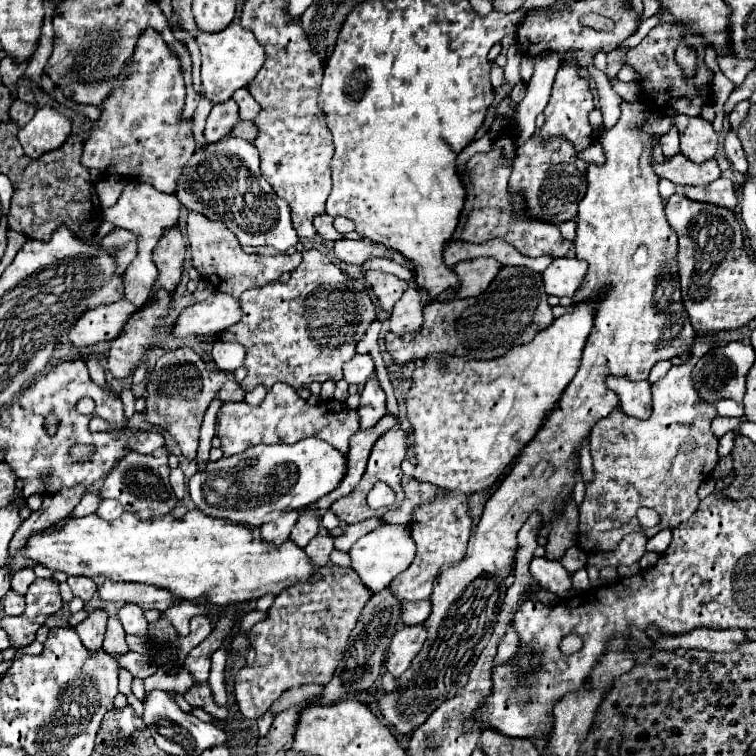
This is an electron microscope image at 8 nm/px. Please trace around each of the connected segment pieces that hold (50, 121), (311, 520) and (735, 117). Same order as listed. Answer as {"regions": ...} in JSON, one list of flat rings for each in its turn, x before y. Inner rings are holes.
{"regions":[[[40,107,30,123,18,131,18,139,28,157,40,157,46,151,58,149,72,133,72,121,54,107]],[[310,507,300,509,300,517,298,517,298,523,296,523,294,529,292,529,290,539,292,539,292,541,298,541,298,545,306,547,306,545,310,543,310,539,318,533,320,521,322,521,322,519,320,519,320,515,318,515,314,509,310,509]],[[748,100,740,102,736,107,734,107,732,113,728,115,728,121,733,129,740,127,740,123,744,121,746,117,746,112,749,111,750,103]]]}

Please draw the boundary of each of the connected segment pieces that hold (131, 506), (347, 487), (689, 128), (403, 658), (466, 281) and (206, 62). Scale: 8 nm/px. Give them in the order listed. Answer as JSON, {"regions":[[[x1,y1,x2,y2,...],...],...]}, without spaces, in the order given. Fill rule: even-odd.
{"regions":[[[160,447,154,453,142,455,142,453,126,453,114,469,106,475,104,485,100,489,100,497,110,497,116,499,124,505,124,511,134,513,140,519,156,517,156,515,166,515,170,509,176,505,176,495,170,487,168,481,170,467,168,467,168,449]],[[386,413,382,417,382,421,378,421,372,429,368,431,358,431,352,439,350,439,350,453,348,453,348,471,346,477,342,479,342,485,338,485,338,489,334,489,334,493,330,493,330,497,322,497,322,501,314,503,314,509,318,509,318,513,324,513,336,499,348,495,360,481,360,477,364,475,366,463,368,463,368,455,372,451,372,445,376,443,376,439,380,435,384,435,388,429,396,427,400,421,398,417]],[[678,115,674,119,680,131,680,151,694,163,708,161,716,155,718,149,718,135,710,121,688,115],[686,121,686,123,684,123]],[[406,625,396,631,392,637,390,649,386,653,386,669,398,679,412,663,412,659,420,653,426,641,426,625]],[[478,257,472,261,460,261,452,267,456,277,460,279,460,285,454,289,458,297,474,297,482,293,490,281,496,277,498,269,502,265,492,257]],[[230,23,226,29,216,33,198,31,196,37,202,51,202,91,212,103,222,103,232,97,232,93,254,77,254,73,264,63,264,49,256,41,250,29,244,29,238,23]]]}

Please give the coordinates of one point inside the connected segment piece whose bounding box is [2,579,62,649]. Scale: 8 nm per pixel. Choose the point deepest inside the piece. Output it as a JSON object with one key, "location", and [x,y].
{"location":[42,599]}

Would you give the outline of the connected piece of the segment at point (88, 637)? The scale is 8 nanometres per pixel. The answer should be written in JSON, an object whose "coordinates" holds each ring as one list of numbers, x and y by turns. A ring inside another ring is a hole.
{"coordinates":[[94,609,92,613,88,613,88,617,84,621,80,621,74,629,80,637,80,641,88,647,88,649,100,649,102,641,104,641,104,631,106,631,106,621,108,621,108,613,104,609]]}

